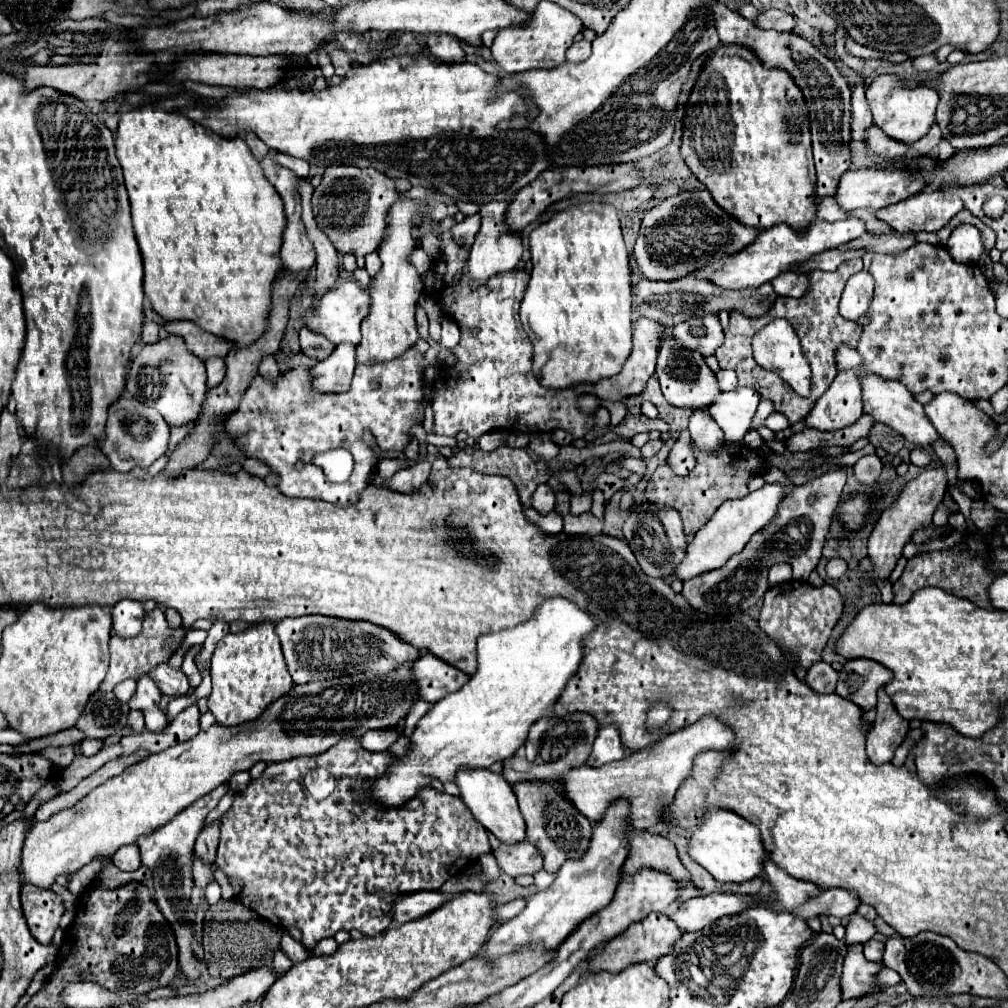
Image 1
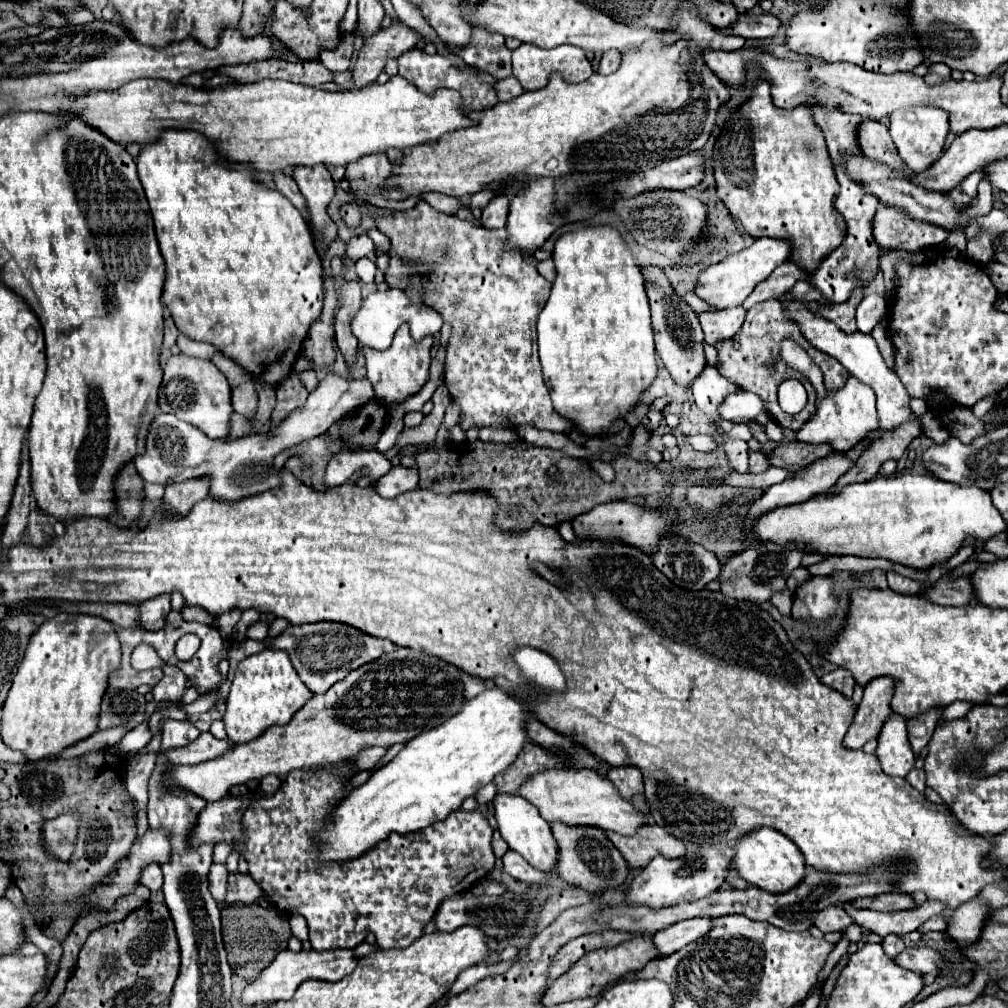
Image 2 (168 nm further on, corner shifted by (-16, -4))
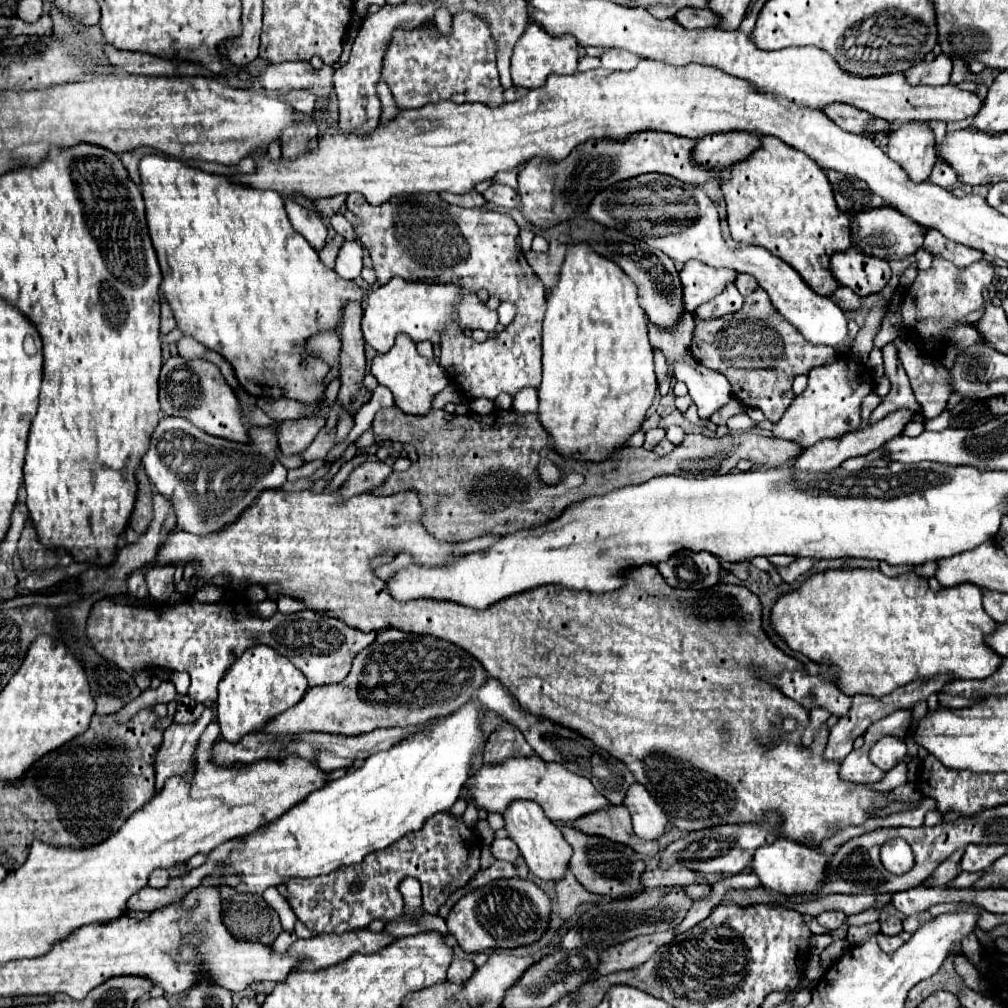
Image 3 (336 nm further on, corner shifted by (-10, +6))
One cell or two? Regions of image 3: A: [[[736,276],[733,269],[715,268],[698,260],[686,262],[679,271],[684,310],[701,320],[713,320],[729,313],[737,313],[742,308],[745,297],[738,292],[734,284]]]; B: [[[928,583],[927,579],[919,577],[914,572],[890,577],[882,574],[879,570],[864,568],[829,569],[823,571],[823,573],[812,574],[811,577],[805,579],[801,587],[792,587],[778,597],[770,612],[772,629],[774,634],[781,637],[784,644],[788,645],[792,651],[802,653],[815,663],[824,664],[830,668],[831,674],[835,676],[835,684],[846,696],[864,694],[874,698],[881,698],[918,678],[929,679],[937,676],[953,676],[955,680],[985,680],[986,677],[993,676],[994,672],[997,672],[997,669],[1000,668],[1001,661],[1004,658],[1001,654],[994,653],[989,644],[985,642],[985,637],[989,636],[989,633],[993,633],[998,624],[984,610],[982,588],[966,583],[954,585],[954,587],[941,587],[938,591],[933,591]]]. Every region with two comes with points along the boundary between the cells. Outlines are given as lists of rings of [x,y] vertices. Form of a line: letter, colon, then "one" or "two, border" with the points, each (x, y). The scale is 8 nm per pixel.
A: two, border (733, 282), (730, 281), (713, 298), (701, 304), (693, 314)
B: one

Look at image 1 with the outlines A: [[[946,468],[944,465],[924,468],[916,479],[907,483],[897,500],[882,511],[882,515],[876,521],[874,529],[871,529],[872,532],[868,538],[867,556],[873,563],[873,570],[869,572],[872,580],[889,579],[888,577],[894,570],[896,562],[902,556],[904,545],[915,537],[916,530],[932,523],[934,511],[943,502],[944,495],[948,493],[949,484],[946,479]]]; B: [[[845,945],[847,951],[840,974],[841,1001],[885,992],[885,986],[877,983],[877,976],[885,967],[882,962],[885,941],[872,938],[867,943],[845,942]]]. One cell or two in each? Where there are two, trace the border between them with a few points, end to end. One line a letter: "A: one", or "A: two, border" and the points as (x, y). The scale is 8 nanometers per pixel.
A: one
B: two, border (863, 944), (862, 953), (869, 960), (881, 962)

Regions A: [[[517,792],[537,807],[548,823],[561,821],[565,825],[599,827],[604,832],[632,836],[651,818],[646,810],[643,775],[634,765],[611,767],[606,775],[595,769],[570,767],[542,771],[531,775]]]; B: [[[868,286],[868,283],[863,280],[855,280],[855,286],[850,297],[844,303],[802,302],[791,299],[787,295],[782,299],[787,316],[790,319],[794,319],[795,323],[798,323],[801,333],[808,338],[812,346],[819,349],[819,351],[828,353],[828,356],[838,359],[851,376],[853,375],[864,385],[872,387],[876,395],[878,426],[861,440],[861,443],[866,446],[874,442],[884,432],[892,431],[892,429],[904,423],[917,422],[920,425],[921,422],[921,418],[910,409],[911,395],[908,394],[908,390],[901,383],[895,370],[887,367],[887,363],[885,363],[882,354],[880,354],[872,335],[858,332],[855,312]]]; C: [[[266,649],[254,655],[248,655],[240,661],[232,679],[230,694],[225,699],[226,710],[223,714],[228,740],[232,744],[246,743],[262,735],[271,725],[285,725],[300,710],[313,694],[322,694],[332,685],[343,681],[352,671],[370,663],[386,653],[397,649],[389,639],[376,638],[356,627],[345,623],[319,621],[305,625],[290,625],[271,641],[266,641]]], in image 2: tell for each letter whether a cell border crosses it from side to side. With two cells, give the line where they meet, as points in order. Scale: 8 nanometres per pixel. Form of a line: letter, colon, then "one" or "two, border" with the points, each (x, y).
A: two, border (605, 775), (625, 798), (629, 798), (637, 808), (645, 809)
B: two, border (807, 302), (806, 307), (814, 314), (820, 314), (845, 333), (857, 332)
C: two, border (267, 646), (270, 645), (287, 652), (291, 665), (312, 694)

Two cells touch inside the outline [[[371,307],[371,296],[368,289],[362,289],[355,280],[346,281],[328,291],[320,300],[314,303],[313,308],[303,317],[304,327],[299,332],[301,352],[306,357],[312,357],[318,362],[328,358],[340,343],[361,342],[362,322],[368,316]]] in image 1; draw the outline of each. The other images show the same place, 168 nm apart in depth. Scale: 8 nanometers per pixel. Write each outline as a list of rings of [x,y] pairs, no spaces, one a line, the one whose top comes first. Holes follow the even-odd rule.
[[[355,280],[346,281],[334,289],[328,291],[320,300],[314,303],[313,308],[303,317],[305,326],[316,334],[322,334],[331,343],[340,345],[340,343],[353,343],[358,345],[361,342],[362,322],[368,316],[371,307],[371,296],[368,289],[362,289]]]
[[[304,326],[300,330],[299,344],[301,352],[304,353],[306,357],[312,357],[318,362],[328,358],[337,347],[335,343],[331,343],[331,341],[325,338],[325,336],[322,336],[322,334],[316,334],[310,331],[308,326]]]

